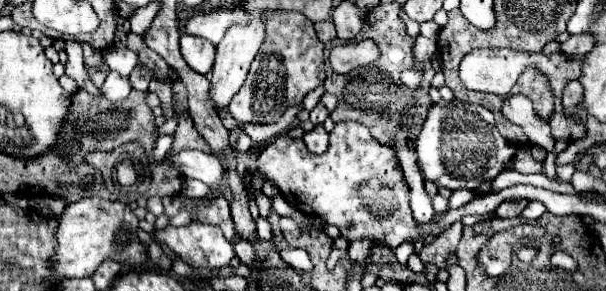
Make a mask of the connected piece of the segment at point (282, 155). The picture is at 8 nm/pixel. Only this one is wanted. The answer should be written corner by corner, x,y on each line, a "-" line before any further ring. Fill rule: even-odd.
342,121
336,125
336,129
330,133
330,149
322,155
314,155
306,149
302,139
292,139
288,135
276,137
274,143
268,143
264,151
258,157
260,173
274,181
284,195
284,199
294,205
296,209
304,213
314,213
328,221
330,225
336,225
340,233
348,239
360,239
370,237
384,239
388,247
398,247
404,241
414,241
418,235
440,235
444,227
452,225
454,221
460,221
464,215
486,215
494,213
494,209
506,201
504,191
490,193
480,199
472,199
468,205
448,211
444,219
438,223
428,225
416,225
412,219
410,203
406,201
406,179
402,173
402,167
396,159
396,153
390,147
380,145
364,125
356,121
-
372,181
380,181
380,195
366,193
364,187

